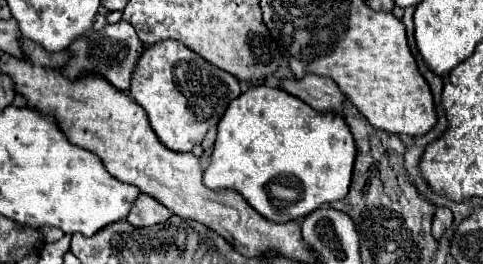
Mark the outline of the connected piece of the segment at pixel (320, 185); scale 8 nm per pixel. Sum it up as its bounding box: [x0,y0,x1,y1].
[204,86,356,222]

